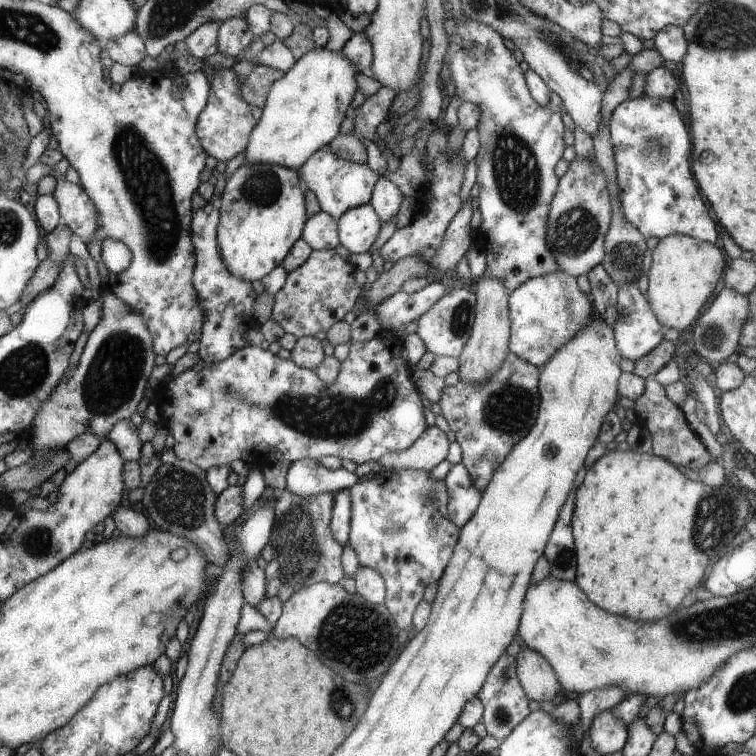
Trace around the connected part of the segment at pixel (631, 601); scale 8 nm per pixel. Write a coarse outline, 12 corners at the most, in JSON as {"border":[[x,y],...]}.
{"border":[[606,451],[573,492],[573,581],[651,622],[755,515],[743,491]]}

